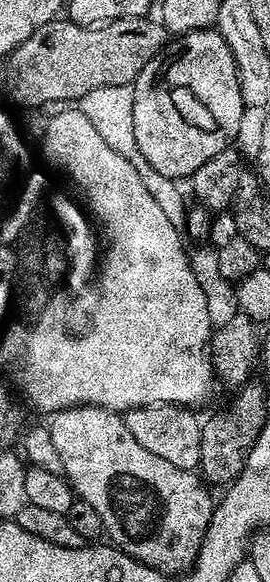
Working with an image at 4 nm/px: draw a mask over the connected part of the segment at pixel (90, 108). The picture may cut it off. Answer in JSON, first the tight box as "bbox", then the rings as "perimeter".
{"bbox":[77,84,189,226],"perimeter":[[[129,84],[101,86],[97,90],[89,90],[89,94],[85,94],[77,101],[77,107],[81,114],[85,114],[85,118],[89,118],[89,122],[93,122],[97,134],[101,134],[101,138],[105,138],[105,142],[109,142],[109,146],[113,146],[113,150],[117,150],[117,154],[121,154],[121,158],[125,158],[129,166],[133,166],[133,170],[141,174],[141,182],[145,182],[145,190],[149,190],[149,194],[153,194],[153,198],[157,201],[157,206],[165,210],[165,218],[169,218],[169,222],[177,226],[182,225],[189,211],[189,204],[183,201],[183,192],[179,189],[182,187],[176,181],[170,180],[168,176],[157,174],[157,170],[153,170],[153,166],[145,162],[141,150],[137,150],[137,138],[133,138],[134,93],[134,87]]]}

